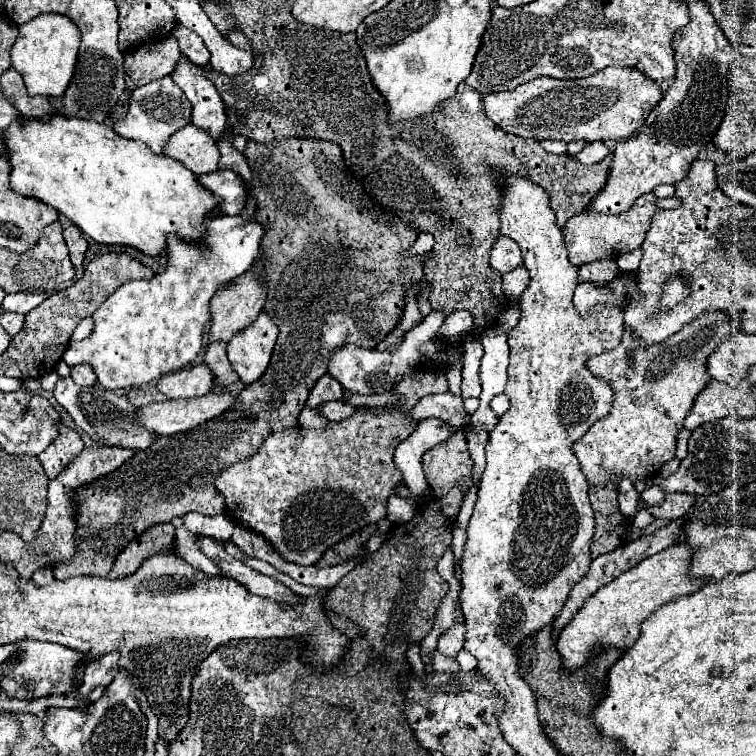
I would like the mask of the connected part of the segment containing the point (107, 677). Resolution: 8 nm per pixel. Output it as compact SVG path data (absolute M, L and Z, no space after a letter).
M112 651L112 653L106 653L106 655L94 659L92 663L88 663L86 673L84 673L84 683L80 687L78 697L86 699L94 687L110 685L114 675L118 675L118 669L120 669L118 667L118 657L120 657L120 653Z

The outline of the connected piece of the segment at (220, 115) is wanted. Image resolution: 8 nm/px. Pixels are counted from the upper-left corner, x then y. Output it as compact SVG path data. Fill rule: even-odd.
M180 55L170 77L192 103L192 123L202 127L212 139L220 139L226 125L224 103L204 69Z

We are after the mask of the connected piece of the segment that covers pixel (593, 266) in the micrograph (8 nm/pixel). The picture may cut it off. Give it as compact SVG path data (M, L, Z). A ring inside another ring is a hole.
M604 259L604 261L592 261L586 263L578 269L578 279L582 281L594 281L594 283L606 283L610 281L614 275L618 273L618 265L612 259ZM614 269L614 271L612 271Z

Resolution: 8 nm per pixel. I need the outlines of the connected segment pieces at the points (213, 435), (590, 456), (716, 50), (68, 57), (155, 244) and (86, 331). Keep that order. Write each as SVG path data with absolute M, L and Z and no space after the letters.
M286 139L286 141L280 141L280 143L272 143L272 145L264 145L264 143L248 143L246 151L244 151L248 163L250 163L250 169L252 169L252 181L254 181L254 187L252 187L252 195L258 203L258 221L262 223L262 227L266 229L266 235L262 239L262 255L264 255L264 265L266 265L266 279L268 279L268 299L266 299L266 305L264 305L264 311L268 311L268 315L272 317L272 321L278 325L280 329L280 335L278 335L278 341L276 341L276 347L274 347L274 353L272 353L272 361L266 369L266 373L256 379L254 383L246 385L244 391L238 395L238 399L234 401L234 405L230 409L226 409L222 415L186 431L186 433L178 433L178 435L170 435L170 437L158 437L152 441L152 445L144 451L136 451L132 459L128 459L120 469L116 469L114 473L82 487L82 491L78 491L78 503L76 503L76 511L78 511L78 531L76 531L76 543L78 543L78 555L74 559L70 559L70 563L56 563L52 567L54 571L54 579L58 581L64 581L64 579L70 579L70 577L108 577L112 565L114 565L114 559L124 551L124 547L130 545L130 541L134 541L138 535L142 535L142 531L146 531L148 527L152 525L158 525L158 523L168 523L172 521L174 517L182 517L190 511L196 511L196 513L204 513L204 515L220 515L226 511L226 505L224 505L224 499L222 499L222 493L216 489L214 481L216 481L216 475L220 475L222 469L230 467L232 463L238 463L240 459L248 459L252 457L254 453L258 453L258 449L262 447L264 439L270 435L270 433L278 433L278 431L284 431L288 427L296 427L298 425L298 413L300 409L306 405L306 399L308 399L308 393L310 389L314 387L314 383L326 373L326 367L328 367L328 359L330 359L330 353L336 349L336 347L342 347L346 343L354 343L358 347L364 347L364 349L374 349L382 337L392 331L394 323L398 321L398 315L402 313L402 299L404 299L404 283L402 279L406 279L408 283L412 283L414 291L420 289L420 283L424 281L424 273L422 273L422 265L424 265L424 257L406 257L406 249L416 241L418 233L402 223L398 217L394 217L392 213L388 213L386 209L378 207L372 203L372 199L360 189L358 183L352 183L350 177L348 177L348 171L344 167L344 161L342 161L342 153L338 149L338 145L330 143L330 141L316 141L316 139Z
M722 311L698 315L698 319L682 327L664 343L650 347L640 347L630 331L624 329L622 343L614 351L586 361L588 369L598 379L604 379L614 391L610 413L598 419L586 435L572 445L572 453L578 457L590 487L606 487L606 483L618 487L624 477L636 483L638 479L658 475L660 467L674 457L682 421L696 395L710 379L706 359L724 337L738 329L738 323L734 323L730 315L722 315Z
M690 1L686 5L690 23L676 31L672 39L676 81L666 91L662 101L650 111L642 129L636 135L618 141L612 153L608 179L600 193L588 203L586 211L620 215L628 211L640 195L654 191L654 187L662 183L678 183L690 169L690 163L696 159L698 151L710 143L718 131L718 125L726 113L726 73L730 67L732 47L706 1Z
M54 13L38 15L36 19L20 27L16 43L12 45L12 51L10 51L12 67L22 75L30 95L58 97L66 93L68 83L74 77L78 47L80 47L80 31L70 19Z
M56 113L46 123L40 119L18 119L2 131L2 139L10 163L12 191L48 203L104 245L130 245L146 255L162 255L166 233L176 231L186 239L198 239L206 223L206 213L218 205L218 199L202 189L196 175L180 161L168 155L154 155L142 141L120 137L106 123Z
M90 317L82 319L82 321L78 323L78 327L74 329L74 333L72 333L72 341L80 341L80 339L86 339L86 335L90 335L92 327L94 327L94 323L92 323L92 319L90 319Z

